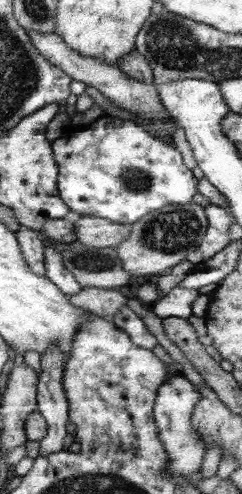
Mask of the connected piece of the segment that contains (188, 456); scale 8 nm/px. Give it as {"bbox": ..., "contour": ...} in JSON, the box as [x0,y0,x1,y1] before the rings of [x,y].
{"bbox":[155,376,205,474],"contour":[[[168,376],[156,396],[155,418],[159,425],[159,436],[170,459],[166,468],[173,474],[196,472],[202,466],[205,455],[204,443],[197,430],[192,428],[192,415],[200,402],[201,393],[197,386],[185,376]]]}

